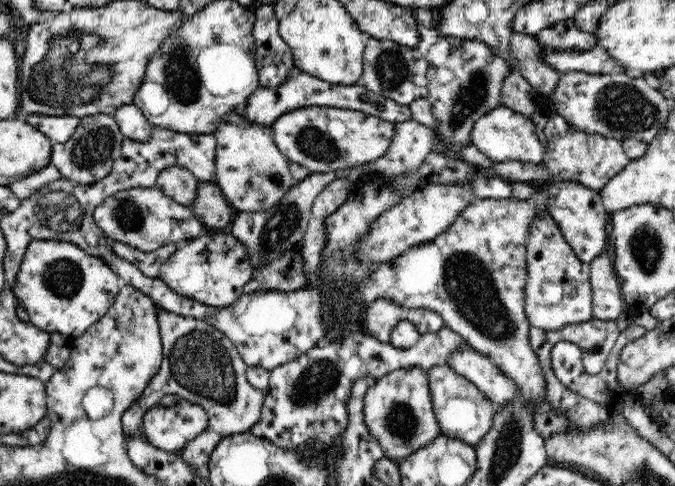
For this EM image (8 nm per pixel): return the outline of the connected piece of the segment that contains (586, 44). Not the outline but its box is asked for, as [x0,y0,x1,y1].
[535,19,595,51]

